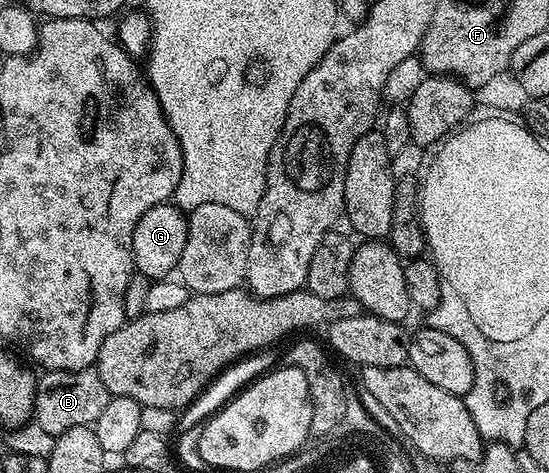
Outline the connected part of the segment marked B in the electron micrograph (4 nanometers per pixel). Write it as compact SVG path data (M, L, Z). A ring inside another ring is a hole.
M94 367L60 372L47 370L42 375L35 386L33 420L45 430L45 434L53 437L65 434L65 430L73 430L73 426L93 426L112 398Z

